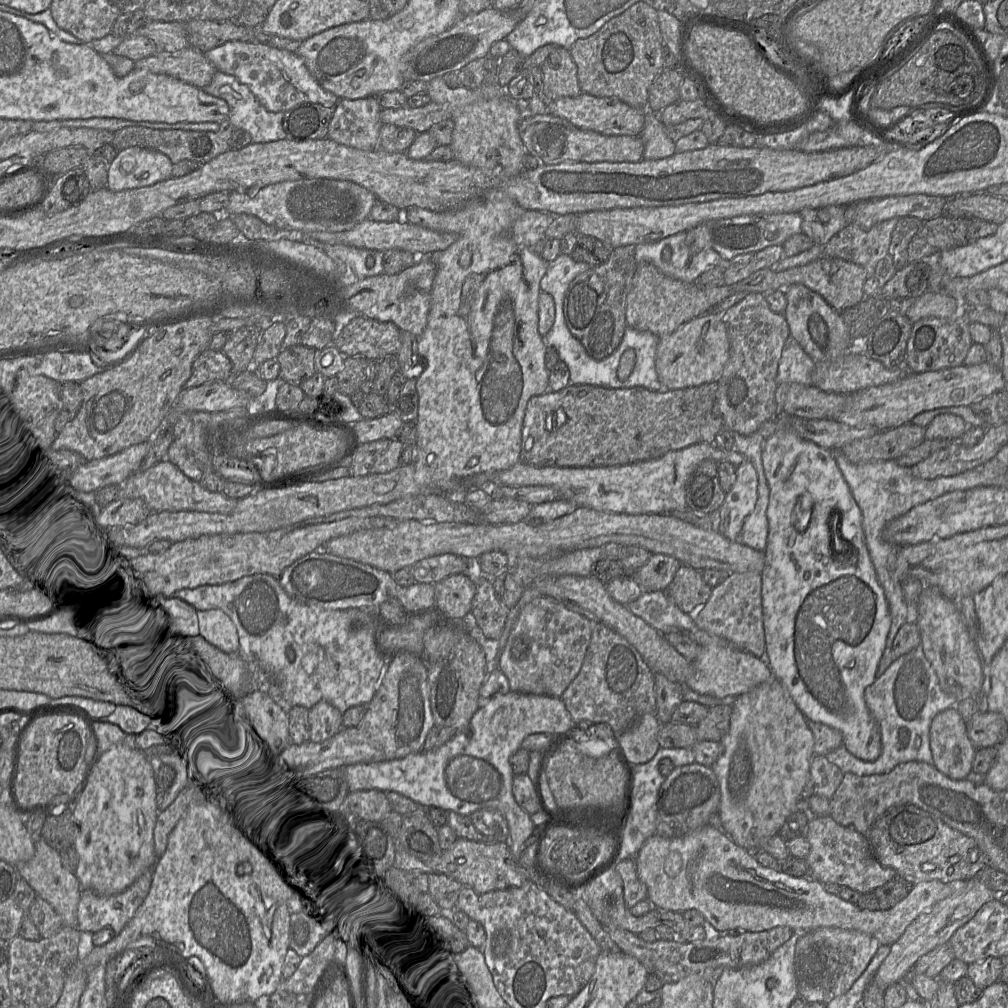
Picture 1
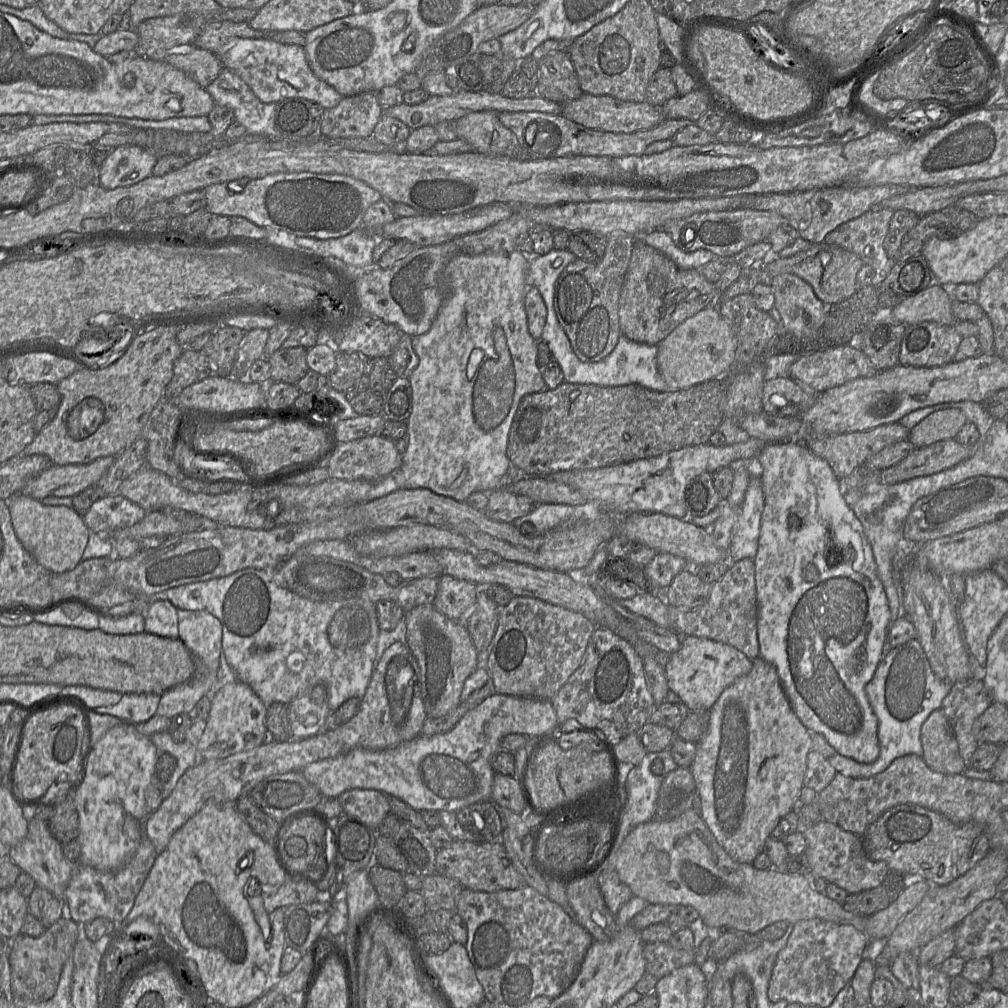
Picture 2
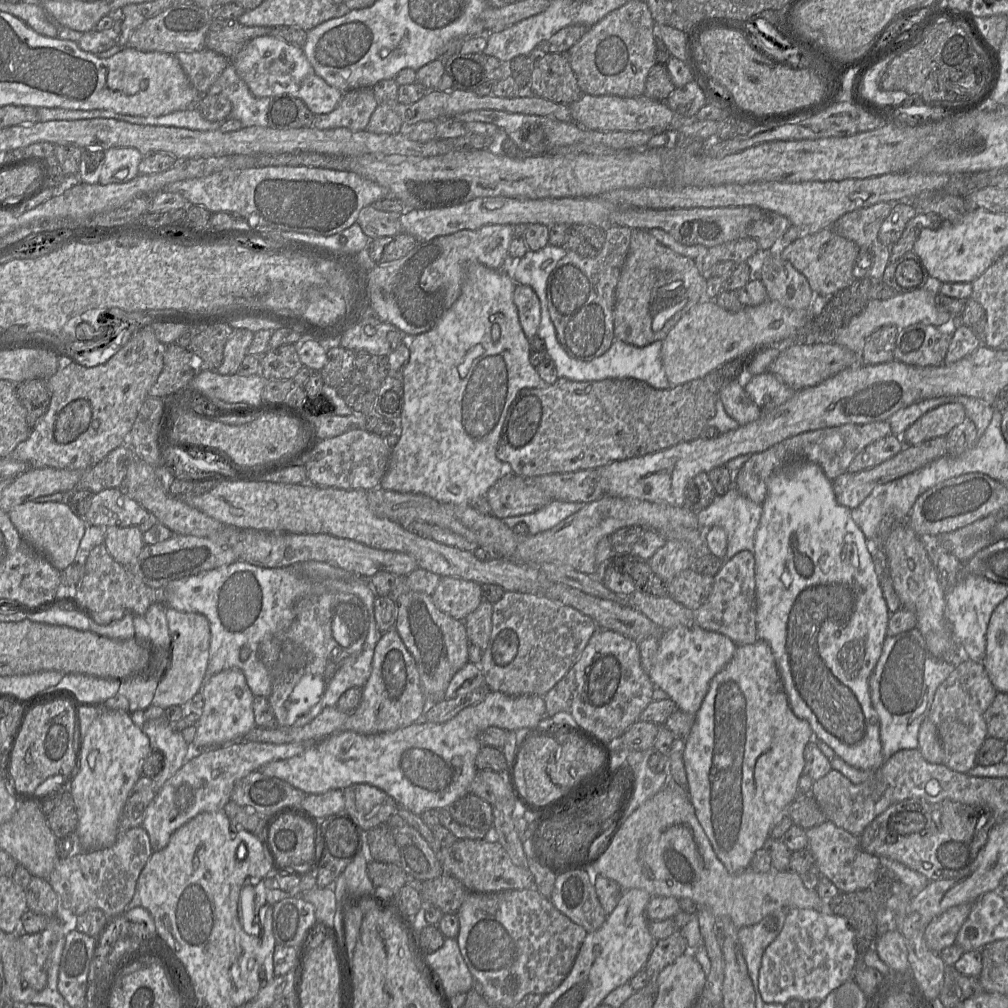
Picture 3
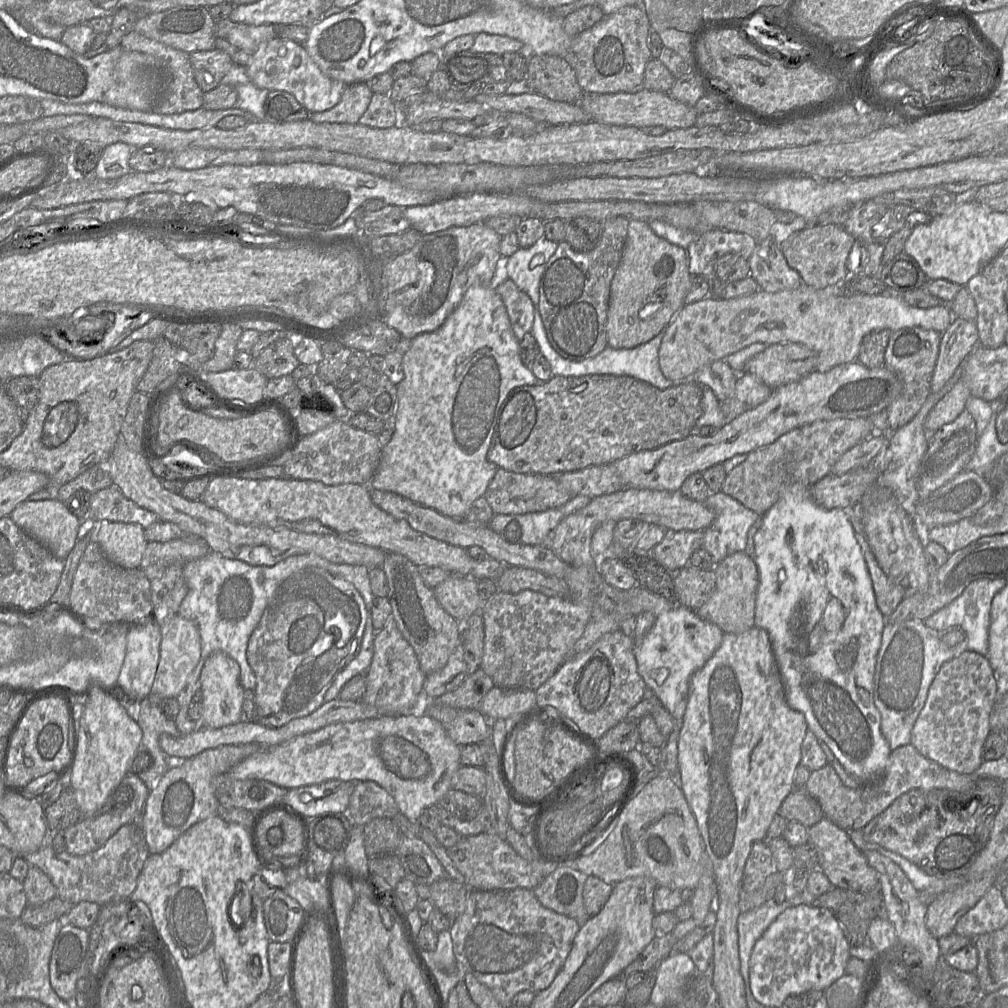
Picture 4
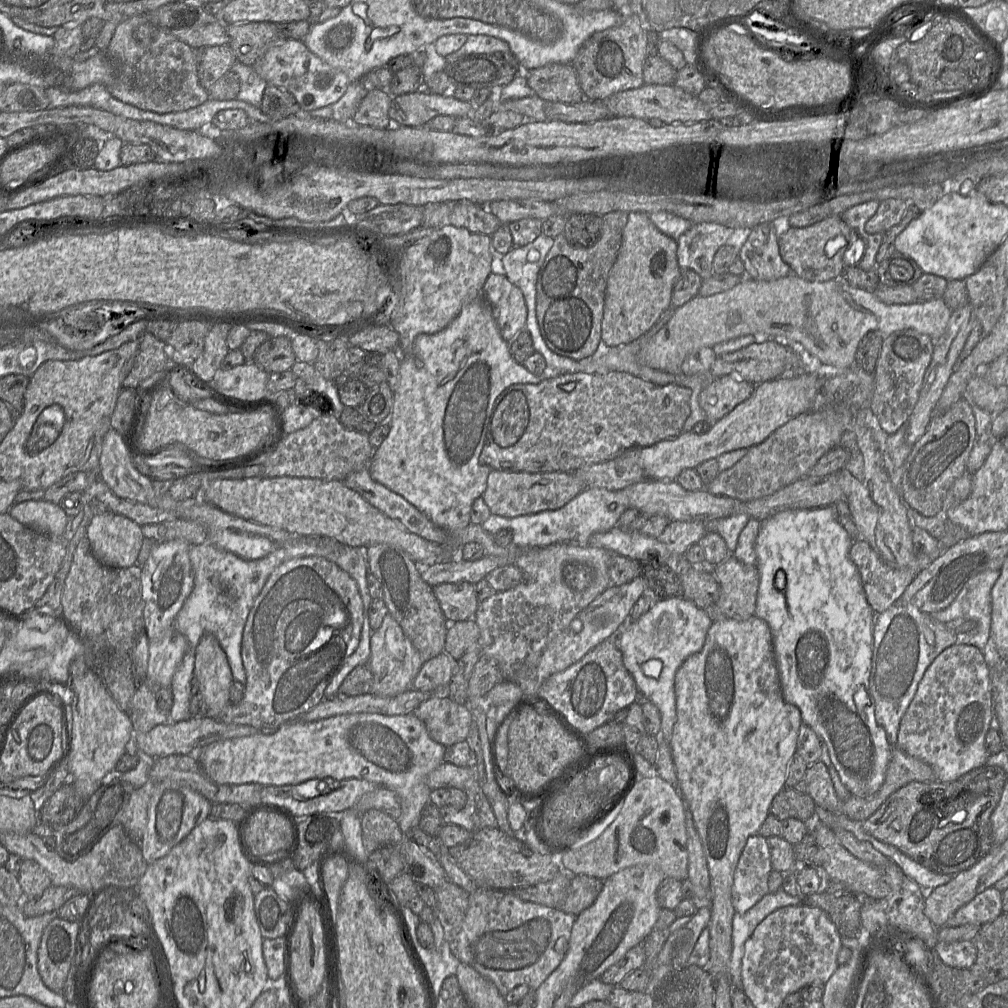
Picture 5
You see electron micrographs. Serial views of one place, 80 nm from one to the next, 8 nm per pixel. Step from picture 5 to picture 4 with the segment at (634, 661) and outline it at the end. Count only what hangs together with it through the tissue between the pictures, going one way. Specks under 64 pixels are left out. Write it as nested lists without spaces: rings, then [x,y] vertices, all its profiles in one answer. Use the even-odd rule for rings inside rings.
[[[677,605],[655,617],[651,630],[635,647],[637,670],[647,688],[651,689],[660,704],[674,718],[674,728],[660,749],[658,769],[675,780],[679,777],[678,737],[687,706],[690,680],[712,657],[721,644],[723,631],[715,624],[700,618],[695,611]]]

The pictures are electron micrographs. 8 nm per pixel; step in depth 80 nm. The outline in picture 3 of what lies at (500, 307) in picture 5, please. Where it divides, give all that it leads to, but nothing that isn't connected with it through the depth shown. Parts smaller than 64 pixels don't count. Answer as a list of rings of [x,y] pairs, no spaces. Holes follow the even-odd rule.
[[[516,284],[513,294],[521,327],[528,339],[537,335],[541,321],[540,301],[532,287]]]

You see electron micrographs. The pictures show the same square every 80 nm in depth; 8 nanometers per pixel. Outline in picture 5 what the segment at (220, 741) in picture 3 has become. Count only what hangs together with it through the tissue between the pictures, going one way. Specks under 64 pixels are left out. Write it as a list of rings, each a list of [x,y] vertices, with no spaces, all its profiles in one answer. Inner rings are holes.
[[[203,634],[195,648],[194,676],[207,706],[206,716],[219,719],[224,709],[231,703],[230,687],[234,679],[227,656],[213,634]]]

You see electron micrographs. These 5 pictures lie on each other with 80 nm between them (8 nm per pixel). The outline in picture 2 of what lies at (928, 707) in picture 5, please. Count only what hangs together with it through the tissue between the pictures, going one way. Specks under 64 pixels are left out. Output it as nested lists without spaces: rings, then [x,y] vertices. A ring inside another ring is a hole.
[[[974,678],[954,683],[942,701],[940,709],[950,724],[966,767],[979,745],[973,733],[974,721],[992,702],[984,681]]]

